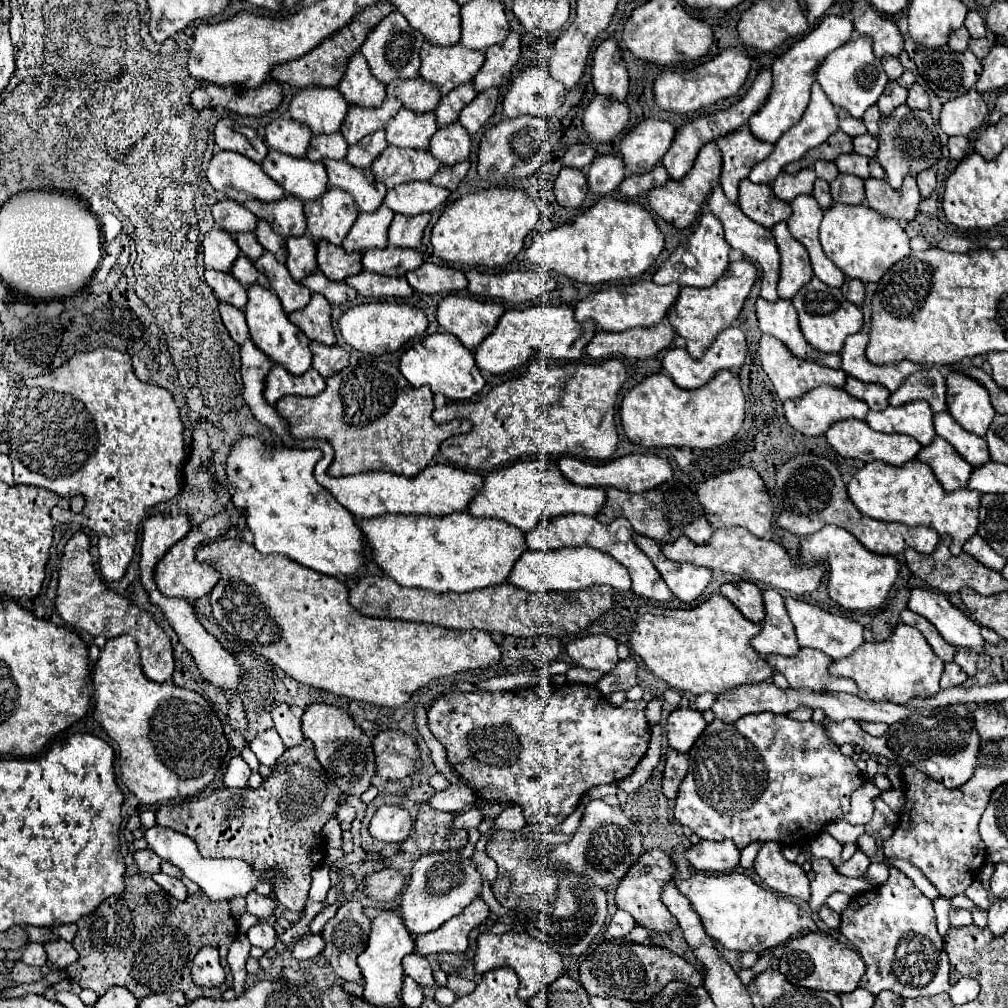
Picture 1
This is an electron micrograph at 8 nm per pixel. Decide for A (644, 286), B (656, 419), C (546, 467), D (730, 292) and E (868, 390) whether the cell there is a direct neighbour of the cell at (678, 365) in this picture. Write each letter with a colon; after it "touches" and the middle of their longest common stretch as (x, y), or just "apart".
A: apart
B: touches (694, 388)
C: apart
D: touches (709, 345)
E: apart

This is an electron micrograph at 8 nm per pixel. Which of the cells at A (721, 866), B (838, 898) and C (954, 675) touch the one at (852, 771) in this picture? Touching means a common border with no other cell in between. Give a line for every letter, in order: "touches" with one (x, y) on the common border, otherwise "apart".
A: touches (722, 840)
B: apart
C: apart

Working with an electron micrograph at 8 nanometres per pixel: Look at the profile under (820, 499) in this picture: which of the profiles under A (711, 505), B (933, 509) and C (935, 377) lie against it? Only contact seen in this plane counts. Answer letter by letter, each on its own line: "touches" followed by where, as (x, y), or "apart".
A: touches (773, 507)
B: touches (886, 520)
C: apart

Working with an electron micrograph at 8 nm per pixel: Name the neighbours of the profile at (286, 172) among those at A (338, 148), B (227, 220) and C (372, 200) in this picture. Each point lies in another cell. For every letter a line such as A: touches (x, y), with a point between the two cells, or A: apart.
A: touches (312, 160)
B: apart
C: touches (326, 173)

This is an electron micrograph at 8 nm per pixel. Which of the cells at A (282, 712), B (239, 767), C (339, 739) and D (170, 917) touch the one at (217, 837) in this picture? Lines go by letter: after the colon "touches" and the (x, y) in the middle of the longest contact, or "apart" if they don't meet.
A: touches (296, 745)
B: touches (235, 788)
C: touches (323, 767)
D: apart

